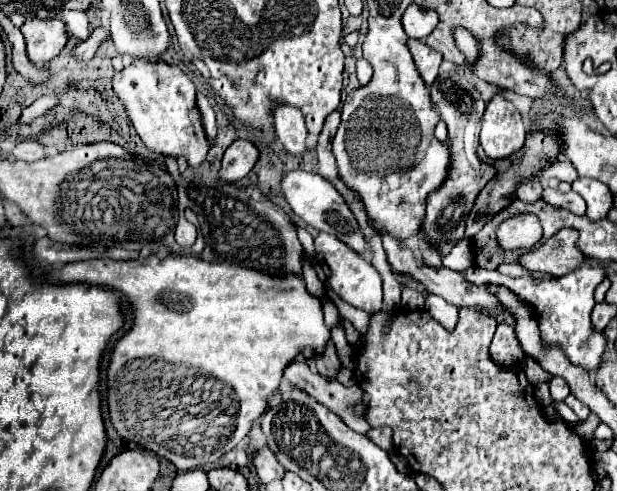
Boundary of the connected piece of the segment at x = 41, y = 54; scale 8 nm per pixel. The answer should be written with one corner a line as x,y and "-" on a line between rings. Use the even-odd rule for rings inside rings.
27,19
21,25
21,33
27,43
27,57
33,65
45,65
67,43
67,31
59,19

